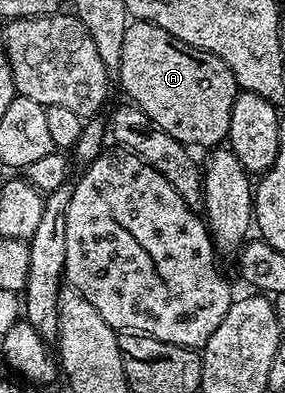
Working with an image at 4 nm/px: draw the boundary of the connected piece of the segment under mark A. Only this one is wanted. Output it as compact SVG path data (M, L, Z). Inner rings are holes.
M142 21L128 22L125 29L125 41L121 44L121 69L117 83L123 86L130 102L146 113L152 123L157 124L169 137L188 148L207 147L215 149L224 142L229 133L233 105L237 94L235 75L231 67L208 51L191 47L185 41L173 37L168 31L162 31L157 25Z

